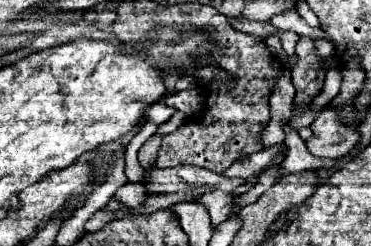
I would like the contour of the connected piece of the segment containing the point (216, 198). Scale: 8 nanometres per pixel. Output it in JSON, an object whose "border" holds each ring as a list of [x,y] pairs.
{"border":[[[214,190],[214,192],[206,192],[202,196],[198,196],[194,202],[204,204],[212,216],[212,224],[220,224],[224,222],[224,218],[228,218],[230,214],[230,200],[226,200],[226,192],[222,190]]]}

